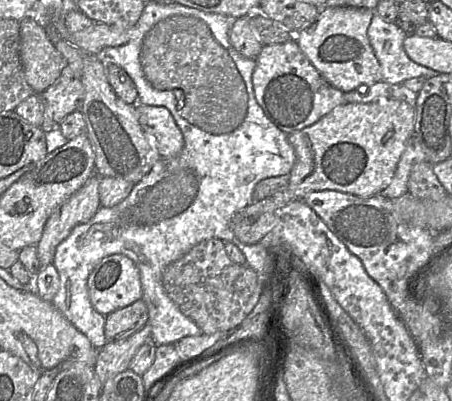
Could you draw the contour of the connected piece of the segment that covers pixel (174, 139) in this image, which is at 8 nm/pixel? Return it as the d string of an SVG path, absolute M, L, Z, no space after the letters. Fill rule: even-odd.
M136 105L139 122L151 133L162 158L178 155L184 147L183 134L170 111L161 106Z

